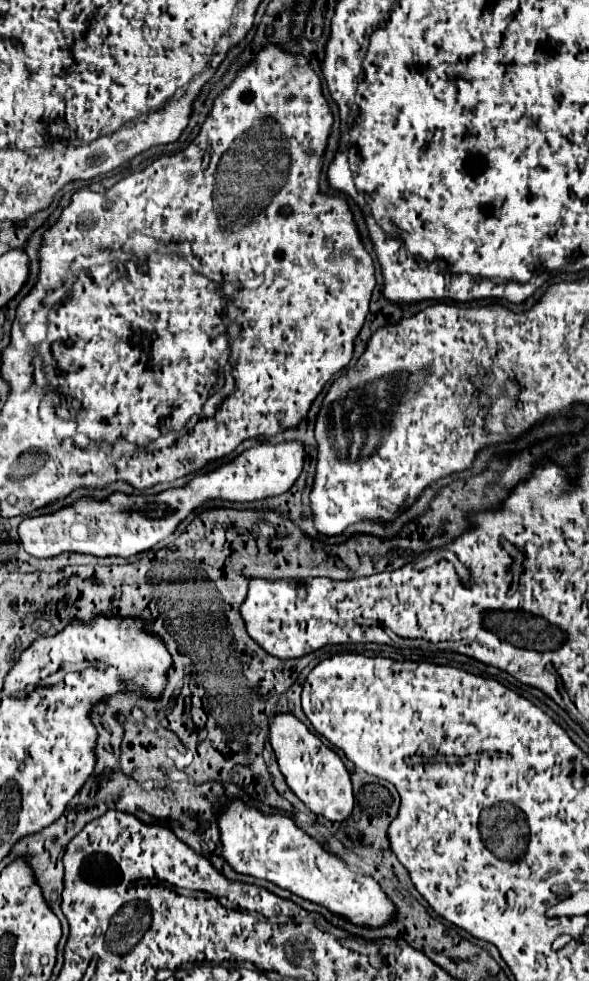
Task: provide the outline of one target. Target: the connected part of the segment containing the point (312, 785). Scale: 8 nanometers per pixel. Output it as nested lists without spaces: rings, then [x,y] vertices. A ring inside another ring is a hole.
[[[274,713],[270,719],[268,739],[288,787],[308,809],[326,819],[332,819],[334,809],[346,811],[344,819],[352,813],[354,795],[348,769],[344,767],[338,753],[326,747],[314,733],[310,733],[310,729],[300,719],[296,719],[292,713]]]

